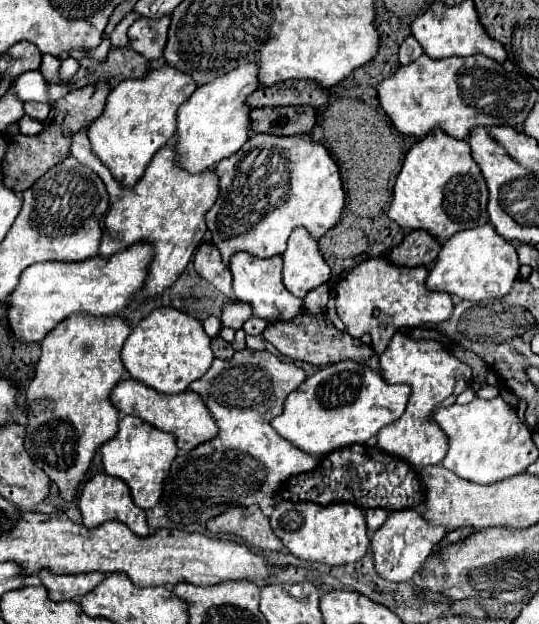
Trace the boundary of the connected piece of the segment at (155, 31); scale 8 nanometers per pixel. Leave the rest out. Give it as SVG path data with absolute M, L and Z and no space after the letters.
M163 16L159 20L139 18L129 28L129 46L147 60L157 60L163 56L163 48L167 42L167 28L169 28L169 16Z

